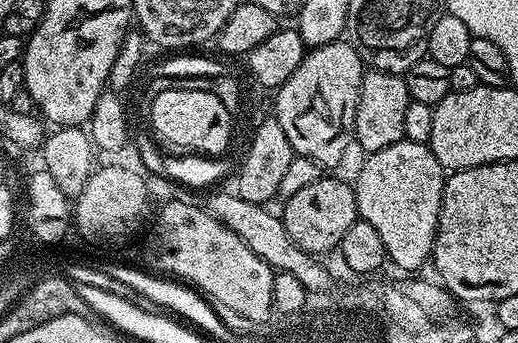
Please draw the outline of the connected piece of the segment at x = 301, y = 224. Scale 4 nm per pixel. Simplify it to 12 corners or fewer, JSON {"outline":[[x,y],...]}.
{"outline":[[321,175],[282,202],[285,231],[312,255],[360,220],[350,180]]}

